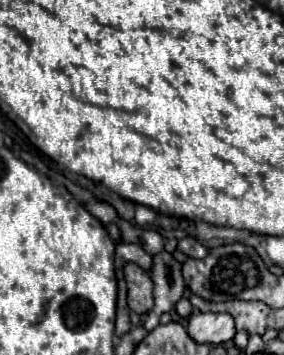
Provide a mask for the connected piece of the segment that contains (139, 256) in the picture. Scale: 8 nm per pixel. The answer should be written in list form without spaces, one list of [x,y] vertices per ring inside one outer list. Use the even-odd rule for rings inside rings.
[[[118,243],[116,245],[116,263],[122,269],[126,263],[136,263],[142,269],[152,267],[152,255],[148,255],[140,245],[136,243]]]

